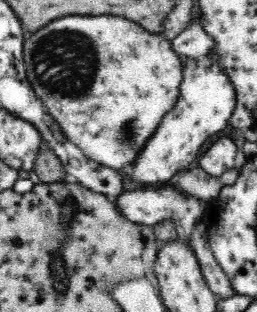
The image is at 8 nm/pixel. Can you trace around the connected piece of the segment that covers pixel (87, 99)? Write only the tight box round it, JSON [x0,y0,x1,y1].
[23,16,183,171]

